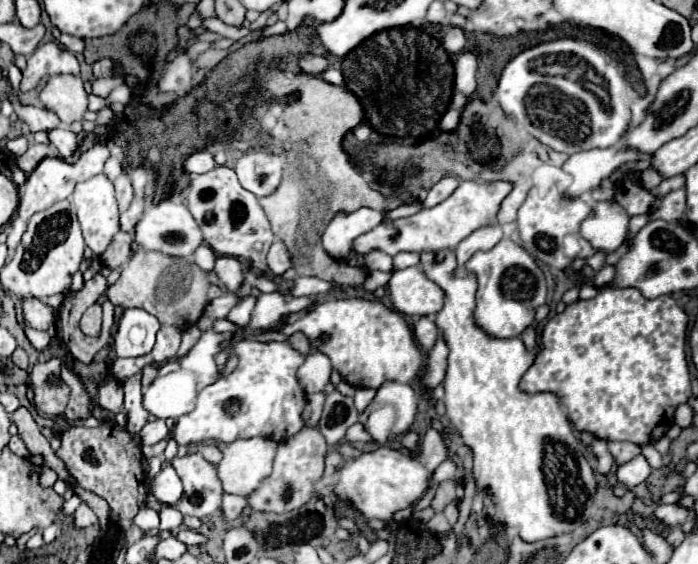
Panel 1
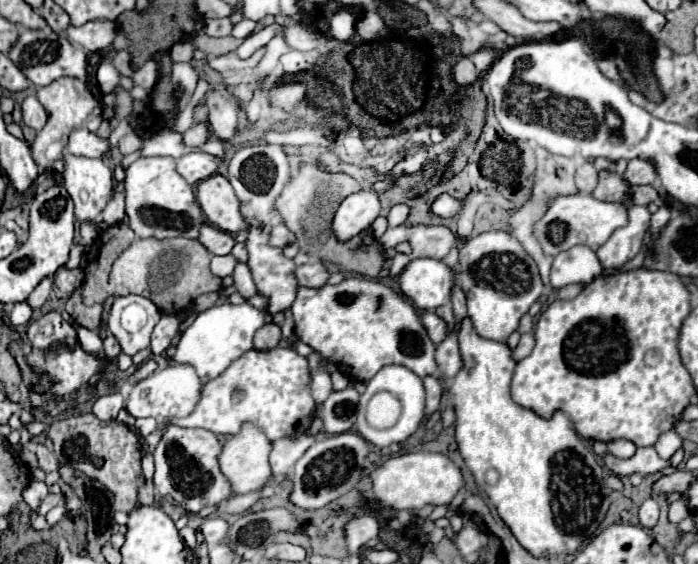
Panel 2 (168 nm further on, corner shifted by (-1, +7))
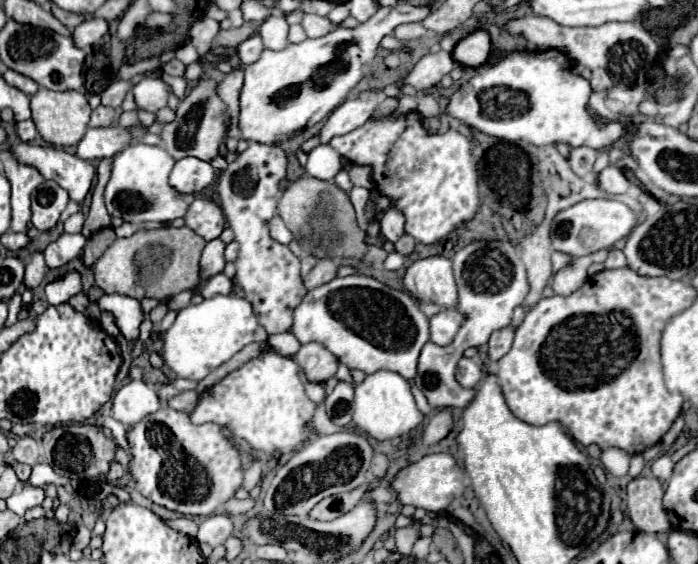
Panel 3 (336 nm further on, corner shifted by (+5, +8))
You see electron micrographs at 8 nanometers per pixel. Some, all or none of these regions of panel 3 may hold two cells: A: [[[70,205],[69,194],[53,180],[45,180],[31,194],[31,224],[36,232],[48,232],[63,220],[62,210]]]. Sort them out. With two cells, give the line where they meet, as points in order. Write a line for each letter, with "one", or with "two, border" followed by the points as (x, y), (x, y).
A: one

